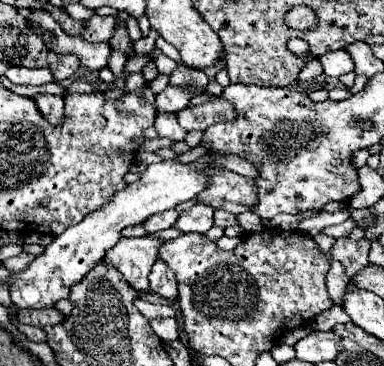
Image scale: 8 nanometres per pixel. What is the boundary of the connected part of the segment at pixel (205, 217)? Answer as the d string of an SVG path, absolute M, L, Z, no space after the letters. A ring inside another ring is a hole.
M197 203L187 211L181 211L175 229L181 229L185 233L205 233L213 227L213 213L217 211L217 207L213 205L205 205L205 203Z

